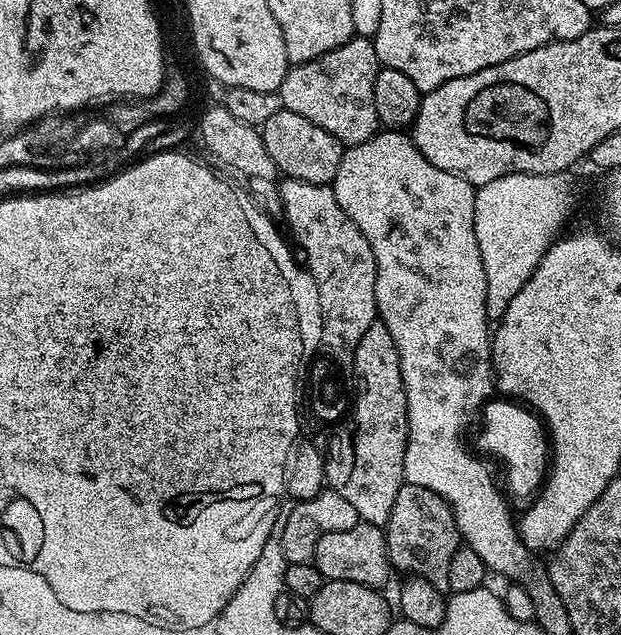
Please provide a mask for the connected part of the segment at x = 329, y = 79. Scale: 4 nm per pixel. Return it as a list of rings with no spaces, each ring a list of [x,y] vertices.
[[[356,34],[345,46],[329,50],[321,58],[288,67],[278,94],[284,108],[301,114],[301,118],[309,118],[321,130],[329,130],[340,144],[360,144],[381,128],[377,106],[373,106],[373,82],[377,82],[380,67],[374,39],[366,40],[362,34]]]

